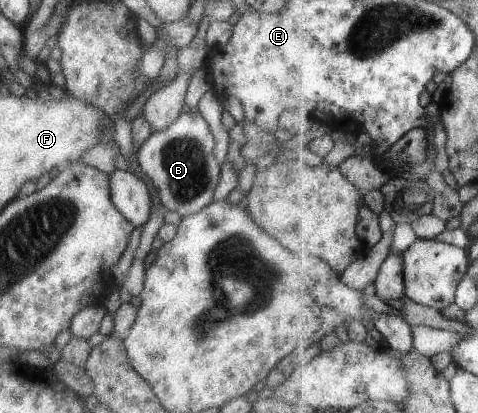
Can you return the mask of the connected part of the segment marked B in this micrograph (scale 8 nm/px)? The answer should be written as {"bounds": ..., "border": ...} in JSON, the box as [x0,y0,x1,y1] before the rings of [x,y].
{"bounds":[136,67,221,218],"border":[[[202,67],[189,77],[184,96],[189,113],[181,113],[169,127],[161,131],[152,131],[136,153],[137,165],[157,190],[161,206],[166,211],[175,211],[180,218],[198,213],[207,206],[220,179],[221,168],[213,157],[215,141],[205,119],[197,111],[197,101],[201,95],[213,89],[205,73],[206,69]]]}

